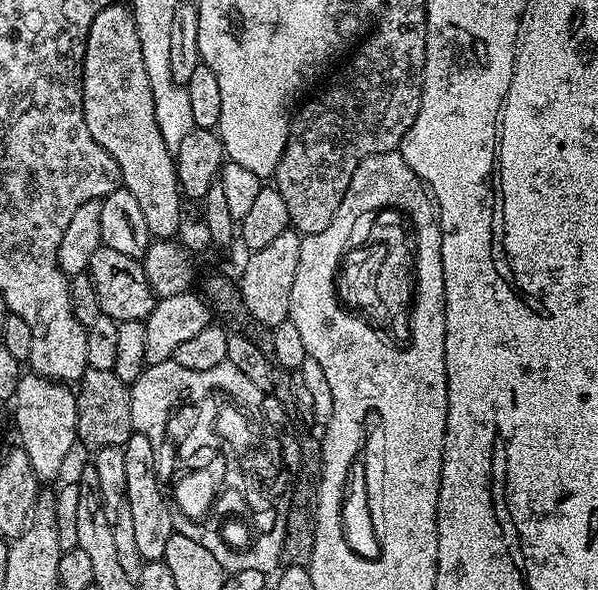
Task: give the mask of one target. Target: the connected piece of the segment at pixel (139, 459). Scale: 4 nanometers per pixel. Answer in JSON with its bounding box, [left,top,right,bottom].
[124,432,173,562]

